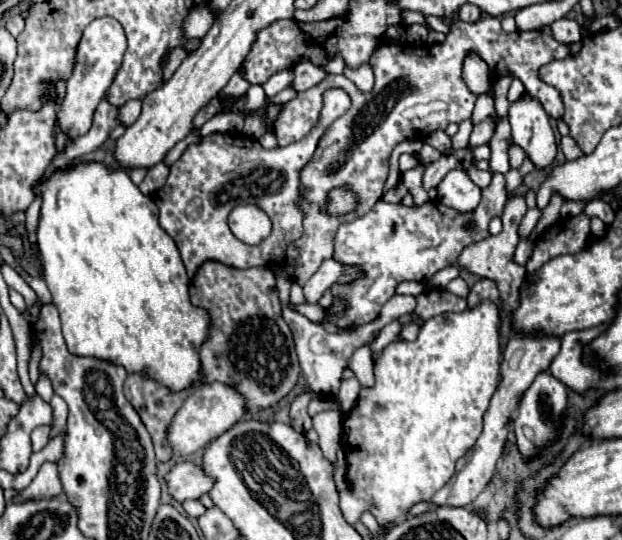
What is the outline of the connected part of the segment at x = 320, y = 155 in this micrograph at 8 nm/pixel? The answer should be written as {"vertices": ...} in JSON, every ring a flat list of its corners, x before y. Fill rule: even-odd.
{"vertices":[[482,17,476,23,454,19,444,43,436,45,380,45,380,49,376,49,370,57,370,65,376,77,374,89,370,93,360,91,344,75,328,75,320,85,298,93,296,99,284,105,284,113,280,113,280,121,276,121,274,129,278,145,296,143,310,133,310,129,320,119,326,89,344,89,352,97,350,111,334,121,334,125,324,135,324,141,320,141,312,165,306,165,304,173,300,173,304,181,304,199,300,203,304,209,304,233,300,241,296,241,296,245,292,245,284,255,284,265,298,263,298,269,294,273,296,283,304,285,308,277,322,265,322,261,332,259,338,227,364,217,382,197,382,185,388,177,388,157,400,141,420,139,420,133,422,137,428,137,436,129,444,131,448,123,462,123,464,119,470,119,476,95,466,87,462,79,462,65,470,53,476,53,482,61,486,61,494,77,510,75,514,79,520,79,526,87,526,93,542,103,548,117,556,121,564,117,564,103,560,93,554,87,534,79,538,79,538,69,542,65,554,59,566,59,570,55,570,45,556,41,550,33,550,27,506,33,500,27,498,17],[336,185,352,185,356,189,358,209,348,217,328,217,318,211,324,203,324,193]]}

